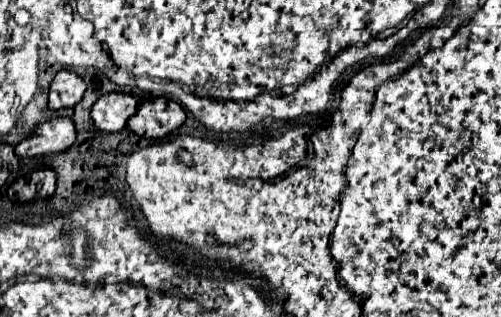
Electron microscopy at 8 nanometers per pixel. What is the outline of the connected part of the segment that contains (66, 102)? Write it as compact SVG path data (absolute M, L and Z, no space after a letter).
M59 70L49 88L49 108L71 108L75 106L85 92L85 82L73 70Z

